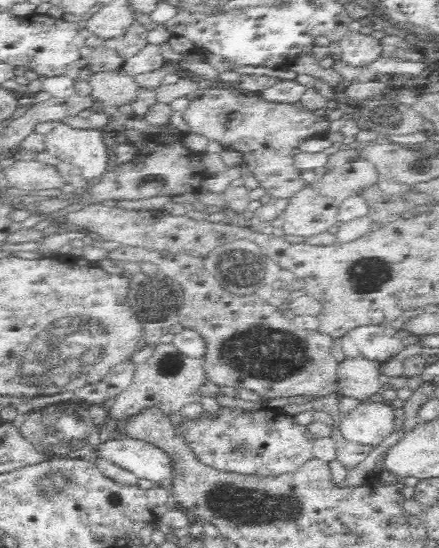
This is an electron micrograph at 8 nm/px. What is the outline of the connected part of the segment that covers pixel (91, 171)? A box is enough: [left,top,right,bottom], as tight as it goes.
[36,120,111,180]

